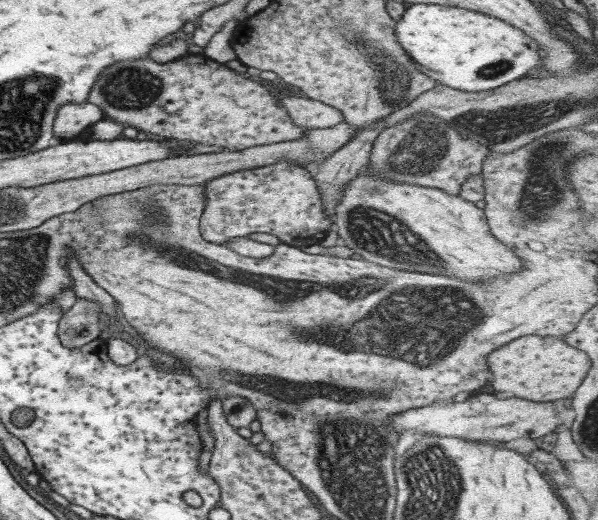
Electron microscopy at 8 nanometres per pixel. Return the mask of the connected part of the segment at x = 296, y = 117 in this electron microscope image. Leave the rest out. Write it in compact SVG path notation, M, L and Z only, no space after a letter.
M287 96L280 99L293 125L307 128L328 128L344 121L339 109L311 98Z

